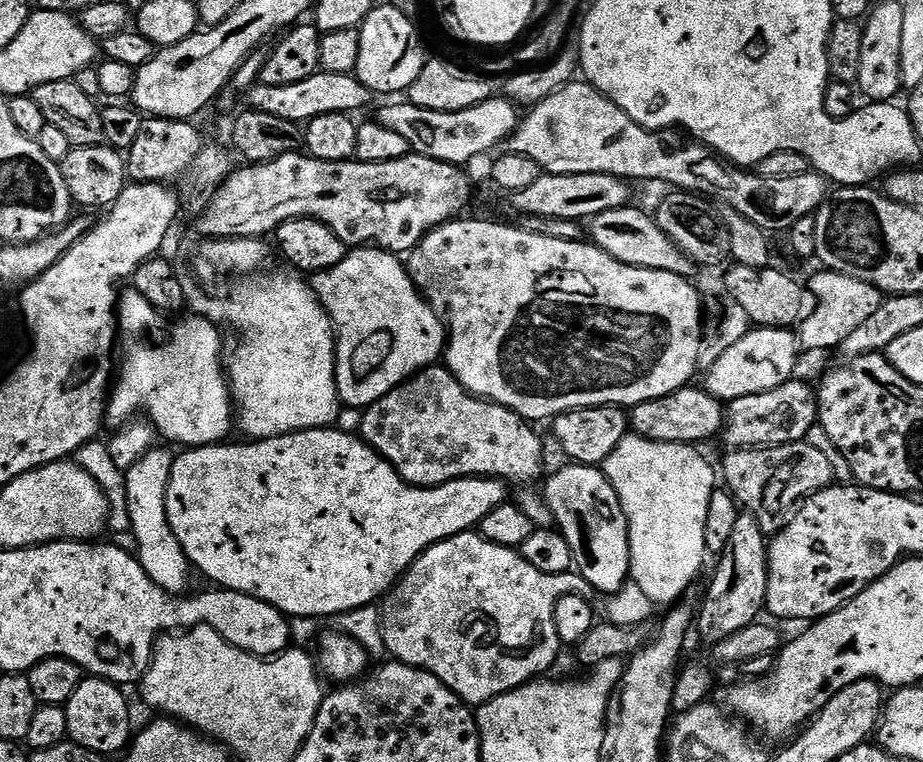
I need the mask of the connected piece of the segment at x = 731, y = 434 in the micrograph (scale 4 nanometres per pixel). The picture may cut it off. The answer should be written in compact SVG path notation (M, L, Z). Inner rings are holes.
M801 378L787 380L774 390L750 394L727 405L728 421L723 421L722 436L732 450L759 448L761 445L792 444L803 441L818 424L818 396Z

